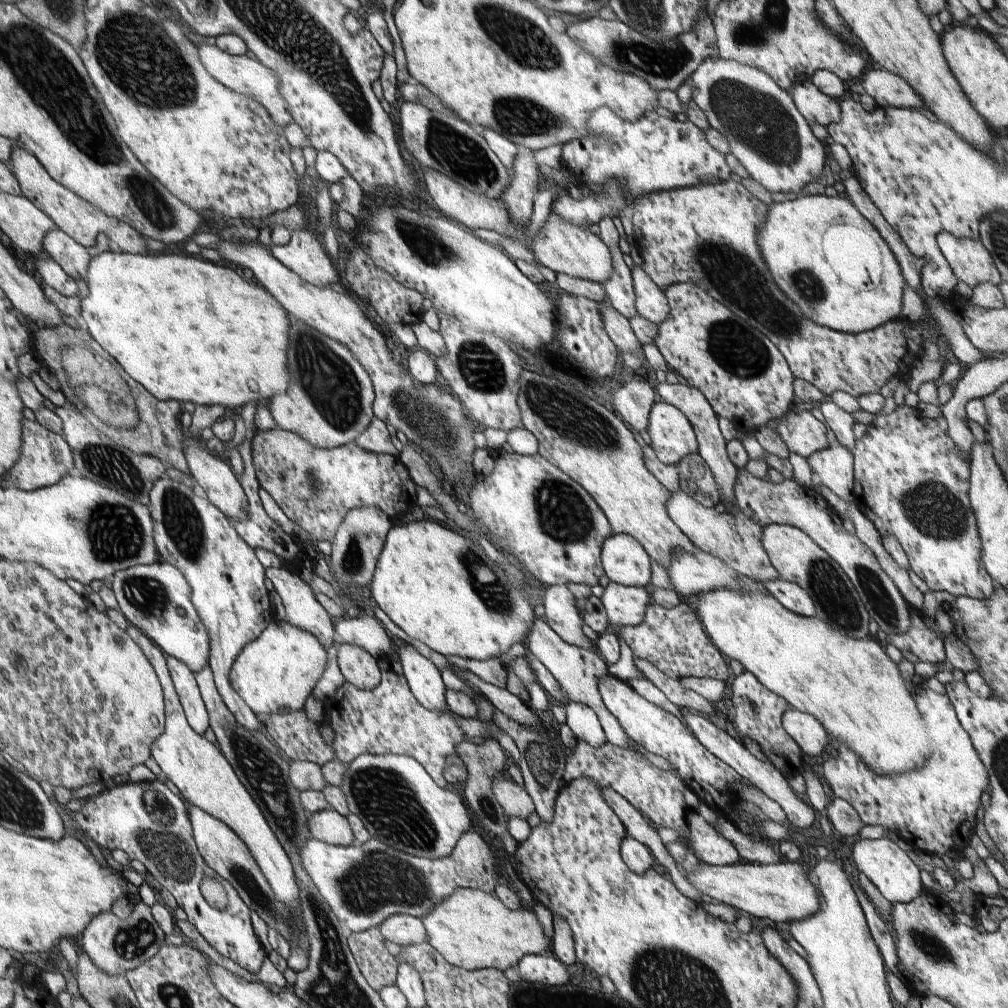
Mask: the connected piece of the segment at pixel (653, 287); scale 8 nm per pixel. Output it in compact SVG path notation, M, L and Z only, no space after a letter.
M634 265L631 275L638 315L657 326L662 324L670 316L671 311L665 291L646 274L645 269L641 266Z

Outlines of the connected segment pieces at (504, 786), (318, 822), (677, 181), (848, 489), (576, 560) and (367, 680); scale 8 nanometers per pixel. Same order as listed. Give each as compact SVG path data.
M506 774L498 776L492 786L493 793L509 818L516 817L527 822L528 816L536 812L533 798L530 798L525 787L516 784Z
M332 808L313 814L309 818L309 829L312 838L329 845L347 847L356 842L349 820Z
M600 107L589 118L589 127L590 137L572 139L562 146L564 166L571 169L578 184L602 187L617 181L625 193L627 207L650 193L723 183L733 178L726 157L710 145L706 133L692 121L683 123L652 111L631 123L608 107Z
M834 443L827 449L807 456L806 460L816 482L828 486L838 498L854 502L855 476L850 449Z
M490 450L495 461L495 468L489 476L479 476L472 492L467 495L466 504L476 522L488 528L490 540L502 542L518 562L542 585L598 584L600 576L605 574L601 561L601 548L609 536L613 535L610 524L601 505L590 496L590 493L568 476L553 462L546 460L539 453L521 455L503 450Z
M344 643L338 649L338 666L346 681L369 691L381 683L377 657L358 645Z

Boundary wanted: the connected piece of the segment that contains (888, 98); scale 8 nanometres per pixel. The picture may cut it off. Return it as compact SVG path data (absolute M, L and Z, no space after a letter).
M886 69L869 70L864 74L861 84L880 107L926 108L923 100L908 82Z

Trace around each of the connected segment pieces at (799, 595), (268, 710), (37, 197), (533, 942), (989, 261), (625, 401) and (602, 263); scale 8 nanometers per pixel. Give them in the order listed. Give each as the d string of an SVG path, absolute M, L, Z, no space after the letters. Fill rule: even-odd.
M782 578L767 583L760 582L769 590L770 595L781 601L793 613L805 617L816 616L816 607L812 597L798 583L785 581Z
M274 620L264 634L249 643L237 656L230 671L230 682L256 714L271 716L280 711L300 711L326 670L326 653L326 646L317 636L286 620Z
M14 143L13 155L10 167L20 183L20 188L28 200L31 200L42 212L45 212L68 236L73 237L78 244L93 247L97 243L97 236L104 234L111 242L111 248L120 253L132 253L135 255L150 254L148 244L143 235L134 227L110 217L86 199L79 197L74 191L67 189L65 185L58 184L44 165L30 154L25 148L18 148Z
M468 887L457 888L448 898L445 898L432 912L422 917L427 930L428 943L442 953L447 961L453 965L473 971L481 968L497 968L505 971L506 968L518 964L526 955L546 954L550 951L550 940L544 934L542 924L536 913L530 909L508 908L496 895L486 894L482 889L468 890Z
M942 231L937 234L937 246L942 259L952 267L957 280L962 280L970 288L983 282L995 285L1003 282L992 255L979 239L962 239Z
M631 381L621 385L612 395L613 406L640 434L649 427L649 414L654 402L654 388L649 382Z
M554 211L549 214L546 224L541 228L532 252L540 264L556 273L581 278L595 283L605 283L613 273L613 256L608 245L589 228L570 224Z

